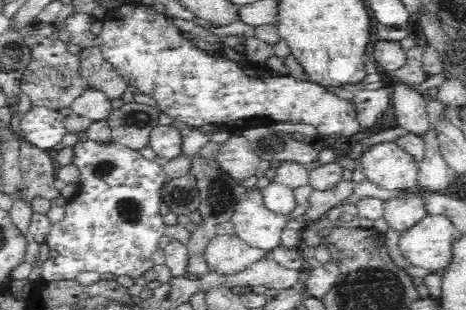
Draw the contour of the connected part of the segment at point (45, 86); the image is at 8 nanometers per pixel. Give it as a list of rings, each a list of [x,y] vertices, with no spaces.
[[[43,21],[26,24],[20,30],[31,53],[27,69],[23,71],[20,79],[20,89],[29,97],[33,106],[43,106],[55,111],[70,107],[89,88],[88,83],[81,77],[79,58],[69,54],[65,42],[57,38],[60,32],[54,24]]]

